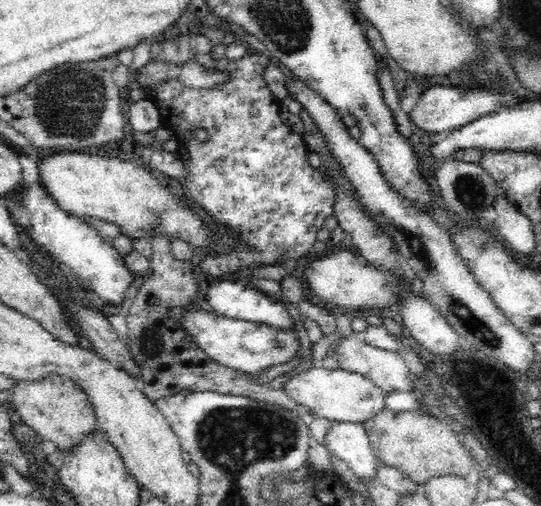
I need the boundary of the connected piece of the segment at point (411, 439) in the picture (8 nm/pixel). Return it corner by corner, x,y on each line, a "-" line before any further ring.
385,408
362,424
375,457
388,468
399,469
413,483
423,484
429,478
443,474
467,478
476,464
466,445
447,422
421,411

